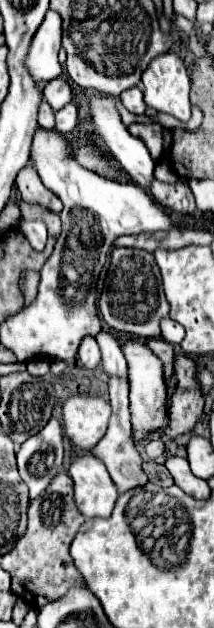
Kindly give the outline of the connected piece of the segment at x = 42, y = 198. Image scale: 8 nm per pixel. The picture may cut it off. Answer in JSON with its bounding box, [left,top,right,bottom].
[16,166,62,214]

